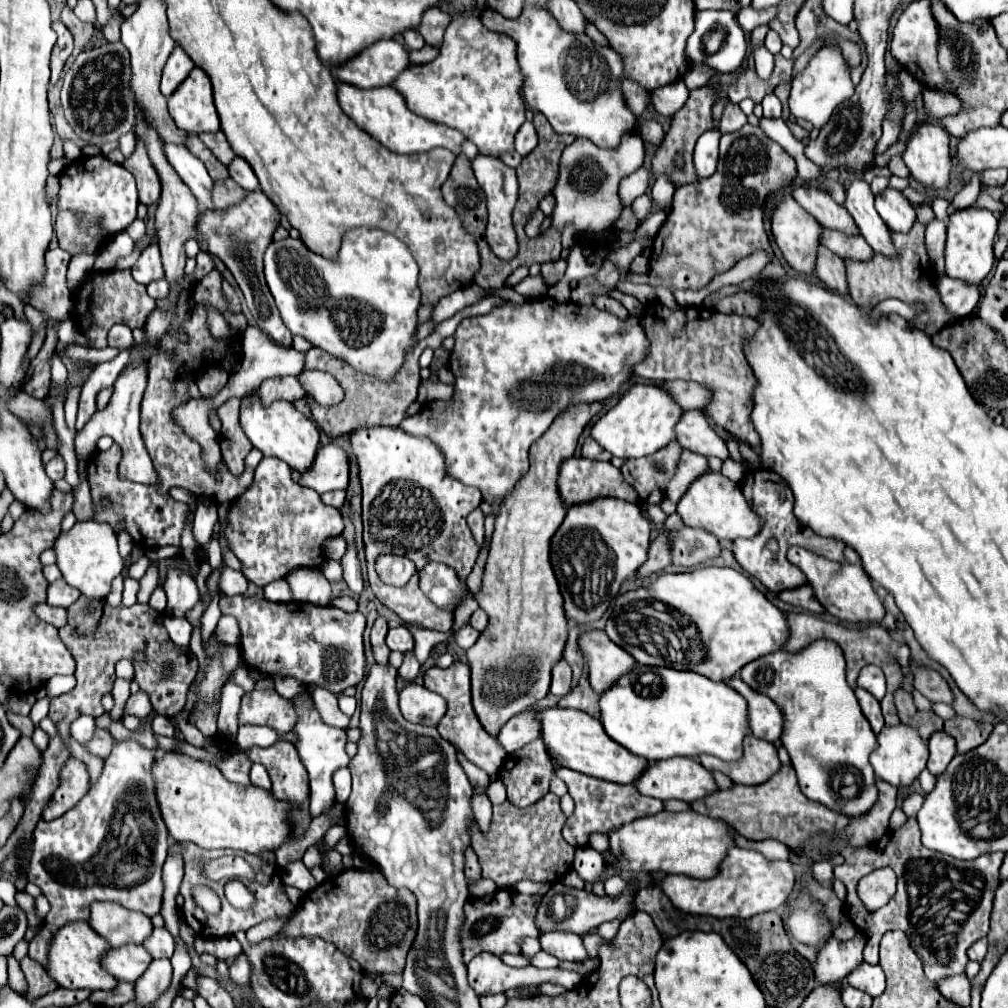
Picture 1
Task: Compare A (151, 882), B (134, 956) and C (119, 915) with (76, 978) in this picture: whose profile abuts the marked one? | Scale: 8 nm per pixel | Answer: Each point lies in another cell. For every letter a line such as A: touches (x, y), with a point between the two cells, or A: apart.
A: touches (55, 934)
B: touches (106, 968)
C: touches (99, 934)

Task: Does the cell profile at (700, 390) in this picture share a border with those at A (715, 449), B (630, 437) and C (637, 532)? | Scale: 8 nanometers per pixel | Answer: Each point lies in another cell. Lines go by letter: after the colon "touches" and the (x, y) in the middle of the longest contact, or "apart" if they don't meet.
A: touches (694, 409)
B: touches (672, 395)
C: apart

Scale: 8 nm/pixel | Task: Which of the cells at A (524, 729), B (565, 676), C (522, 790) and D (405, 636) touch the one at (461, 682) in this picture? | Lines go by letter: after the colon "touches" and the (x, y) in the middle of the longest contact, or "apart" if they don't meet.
A: touches (501, 745)
B: apart
C: touches (502, 764)
D: apart

